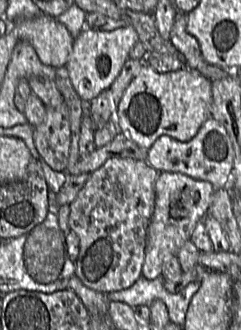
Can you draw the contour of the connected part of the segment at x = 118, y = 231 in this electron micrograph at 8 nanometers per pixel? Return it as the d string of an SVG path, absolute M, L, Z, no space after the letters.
M111 158L90 175L69 204L69 228L79 238L75 276L89 289L108 294L129 288L142 276L147 230L155 207L155 181L159 173L143 160Z

